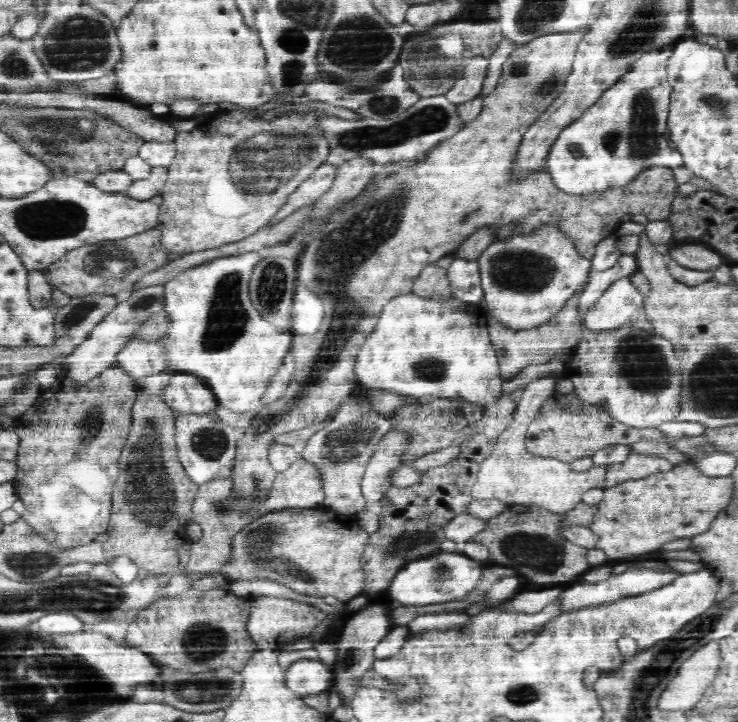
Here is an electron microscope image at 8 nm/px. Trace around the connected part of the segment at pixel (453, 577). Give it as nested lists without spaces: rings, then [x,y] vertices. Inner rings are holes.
[[[440,550],[434,555],[408,563],[400,569],[390,586],[390,596],[402,604],[412,604],[412,606],[458,600],[466,594],[466,590],[472,590],[480,574],[482,574],[482,568],[475,560]]]

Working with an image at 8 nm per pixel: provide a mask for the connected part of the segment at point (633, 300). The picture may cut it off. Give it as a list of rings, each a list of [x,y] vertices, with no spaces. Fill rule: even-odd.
[[[628,276],[616,278],[584,318],[584,328],[590,332],[609,331],[627,326],[641,312],[644,295]]]

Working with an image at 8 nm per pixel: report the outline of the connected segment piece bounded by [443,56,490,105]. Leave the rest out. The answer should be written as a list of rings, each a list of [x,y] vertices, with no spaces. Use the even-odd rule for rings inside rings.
[[[476,56],[468,62],[464,76],[456,80],[456,84],[452,84],[443,95],[448,102],[459,105],[480,95],[480,90],[484,86],[484,78],[488,74],[488,58],[486,56]]]

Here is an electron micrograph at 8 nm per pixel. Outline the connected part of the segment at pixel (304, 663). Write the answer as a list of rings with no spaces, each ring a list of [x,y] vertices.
[[[296,660],[282,672],[285,688],[296,697],[329,692],[333,673],[318,660]]]

